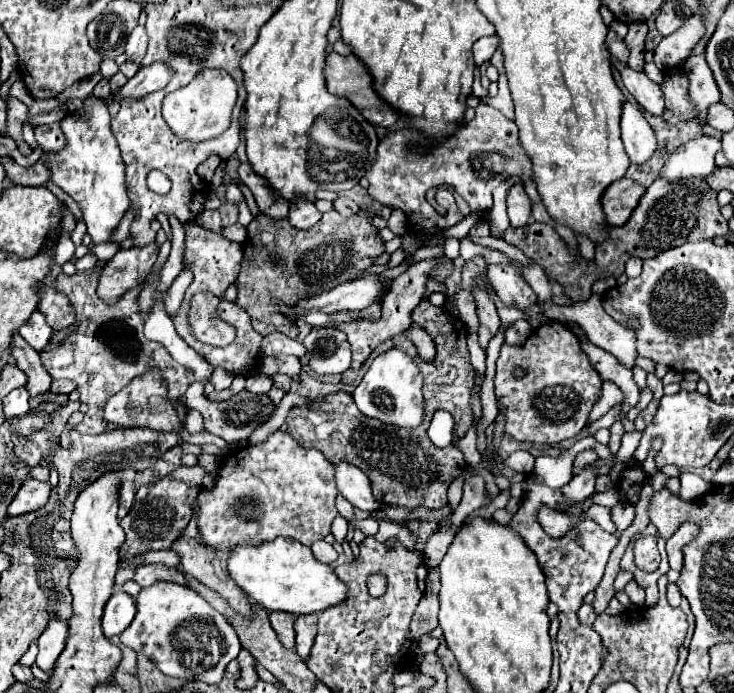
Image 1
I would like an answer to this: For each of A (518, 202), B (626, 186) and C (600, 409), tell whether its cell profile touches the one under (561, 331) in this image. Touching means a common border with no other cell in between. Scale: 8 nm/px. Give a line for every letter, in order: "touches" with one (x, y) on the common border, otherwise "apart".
A: apart
B: apart
C: touches (595, 401)

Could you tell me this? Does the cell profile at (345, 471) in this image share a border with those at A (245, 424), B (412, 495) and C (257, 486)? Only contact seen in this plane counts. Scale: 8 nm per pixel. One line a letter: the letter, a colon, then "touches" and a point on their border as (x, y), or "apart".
A: apart
B: touches (367, 478)
C: touches (335, 480)

